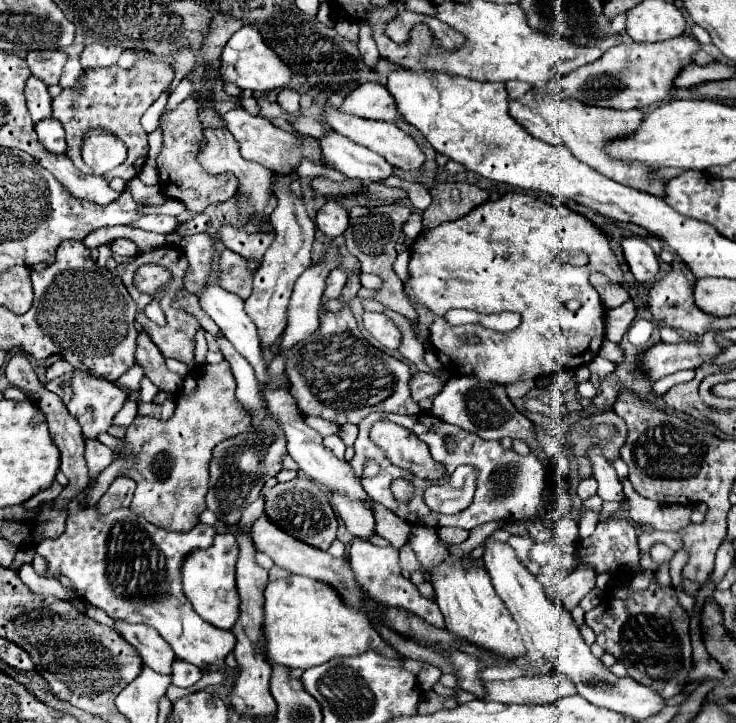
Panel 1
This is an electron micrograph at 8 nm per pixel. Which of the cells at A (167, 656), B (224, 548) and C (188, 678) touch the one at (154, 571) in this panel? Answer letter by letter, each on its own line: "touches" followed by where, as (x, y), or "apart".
A: touches (153, 630)
B: touches (188, 598)
C: touches (191, 663)

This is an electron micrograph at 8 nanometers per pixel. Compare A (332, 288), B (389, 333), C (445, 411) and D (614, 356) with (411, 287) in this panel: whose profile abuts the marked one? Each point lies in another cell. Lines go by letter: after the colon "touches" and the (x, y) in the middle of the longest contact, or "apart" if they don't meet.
A: apart
B: apart
C: touches (478, 378)
D: touches (600, 346)

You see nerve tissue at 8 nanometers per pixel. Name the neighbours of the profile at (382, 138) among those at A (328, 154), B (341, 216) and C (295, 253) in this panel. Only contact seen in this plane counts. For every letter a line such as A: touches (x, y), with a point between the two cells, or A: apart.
A: touches (364, 147)
B: apart
C: apart

